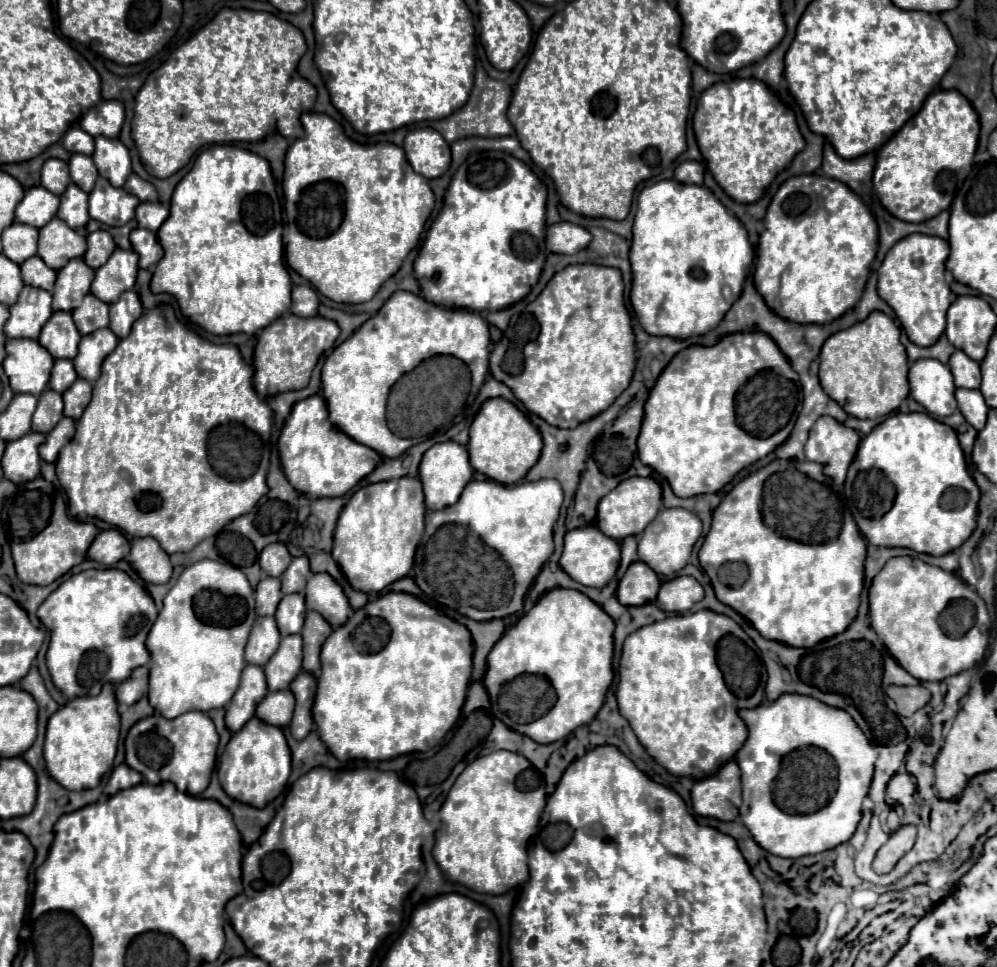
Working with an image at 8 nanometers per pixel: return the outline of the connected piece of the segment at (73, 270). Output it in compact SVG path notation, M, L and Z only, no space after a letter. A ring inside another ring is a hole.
M74 258L64 268L58 270L58 280L54 286L54 310L66 310L72 312L76 304L90 292L90 284L94 280L94 270L82 260Z

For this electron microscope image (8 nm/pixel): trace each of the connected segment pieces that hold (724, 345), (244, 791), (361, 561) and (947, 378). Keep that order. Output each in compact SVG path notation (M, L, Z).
M744 330L726 334L720 342L714 346L688 346L686 350L678 352L670 364L664 368L660 378L656 380L654 388L650 390L650 396L644 404L644 422L638 436L638 456L644 464L654 468L658 474L666 476L672 490L680 498L690 498L696 494L706 492L718 492L724 488L744 466L750 466L752 462L768 456L776 446L780 446L792 432L792 420L786 420L786 426L778 428L768 438L756 438L748 432L744 432L736 424L736 412L734 412L734 396L738 388L754 374L770 368L772 372L780 374L782 378L796 382L798 374L792 370L788 358L780 352L778 344L760 330Z
M260 718L248 720L240 732L234 732L226 744L218 762L218 780L234 800L264 808L274 800L286 786L290 776L290 748L286 744L284 732L272 724L264 724Z
M416 476L376 482L356 490L340 512L340 518L334 530L334 548L332 548L332 558L338 562L338 566L346 574L350 586L362 592L380 592L392 582L404 578L414 564L414 552L424 534L425 514L422 482Z
M924 358L910 366L910 396L934 416L950 416L956 410L952 372L940 360Z

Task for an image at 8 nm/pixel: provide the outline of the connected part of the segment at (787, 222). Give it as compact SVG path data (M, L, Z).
M800 174L800 176L788 178L778 188L778 192L774 194L762 222L764 222L764 230L762 230L760 242L758 242L758 258L756 258L756 268L754 268L754 286L760 292L760 296L764 298L764 302L768 304L768 308L772 308L772 312L776 312L780 318L786 318L786 320L792 320L792 322L798 322L798 324L826 324L826 322L832 322L832 320L840 318L846 310L850 310L852 306L858 304L858 300L864 292L868 274L870 274L870 264L872 264L872 260L876 256L876 250L878 250L878 226L876 226L876 220L874 220L872 212L868 210L868 206L844 182L832 180L832 178L826 178L826 176L820 176L820 174Z

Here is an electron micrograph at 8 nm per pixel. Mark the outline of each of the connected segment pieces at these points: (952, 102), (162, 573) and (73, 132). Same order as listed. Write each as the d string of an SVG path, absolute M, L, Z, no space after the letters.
M938 90L932 92L920 112L884 144L876 154L876 168L874 168L874 190L882 202L882 206L896 218L906 222L924 222L928 218L934 218L942 210L946 210L954 198L956 184L962 182L970 168L972 158L978 146L978 134L980 134L980 120L972 104L966 96L962 96L958 90Z
M134 538L132 552L126 558L144 582L166 584L172 576L172 564L168 554L152 538Z
M72 126L62 138L62 146L70 154L74 154L74 152L92 154L94 152L94 138L88 132L84 132L80 126Z

